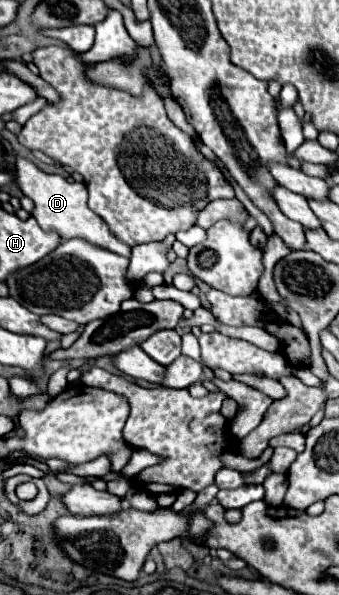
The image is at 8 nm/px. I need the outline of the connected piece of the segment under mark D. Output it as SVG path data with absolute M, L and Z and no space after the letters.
M18 158L16 160L16 178L18 178L18 186L20 190L34 202L34 218L38 220L42 230L52 230L58 232L58 236L62 240L70 240L70 238L82 238L98 248L116 252L120 256L130 258L130 246L122 244L112 232L108 232L106 222L88 208L86 200L88 200L88 190L82 182L68 182L66 178L58 176L58 174L46 174L42 170L38 170L32 162Z

